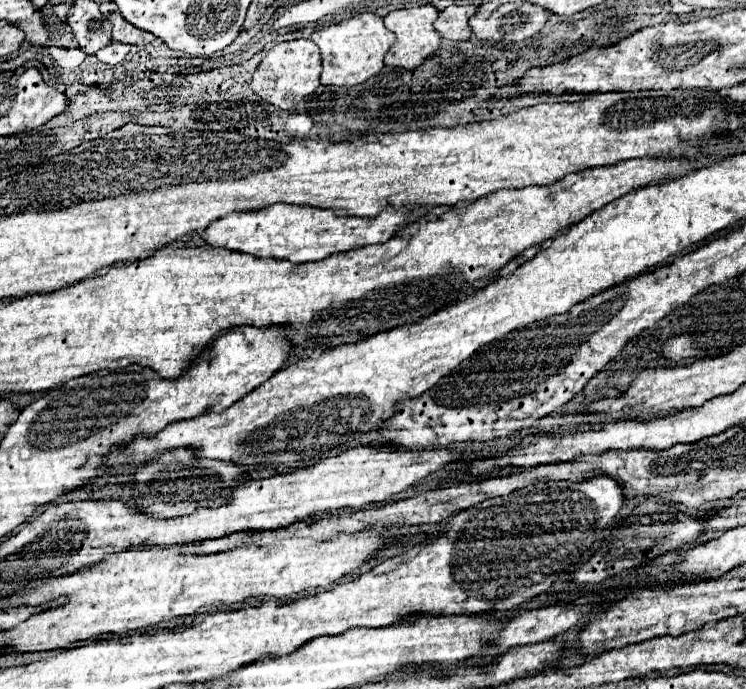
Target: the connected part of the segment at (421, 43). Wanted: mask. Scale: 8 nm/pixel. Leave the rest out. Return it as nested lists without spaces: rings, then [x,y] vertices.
[[[422,5],[422,7],[412,7],[412,9],[400,9],[392,11],[384,17],[384,25],[394,31],[396,41],[390,47],[390,51],[384,57],[386,65],[392,67],[402,67],[402,69],[416,69],[432,51],[438,49],[440,45],[440,35],[432,27],[434,19],[438,17],[438,9],[434,5]]]

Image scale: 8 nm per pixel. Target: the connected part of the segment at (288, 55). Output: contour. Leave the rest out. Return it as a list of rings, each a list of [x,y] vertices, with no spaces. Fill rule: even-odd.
[[[296,39],[286,43],[276,43],[258,69],[254,71],[252,79],[252,91],[262,97],[264,101],[272,103],[280,109],[292,109],[296,103],[300,103],[306,95],[314,93],[314,89],[320,85],[320,51],[310,39]]]

